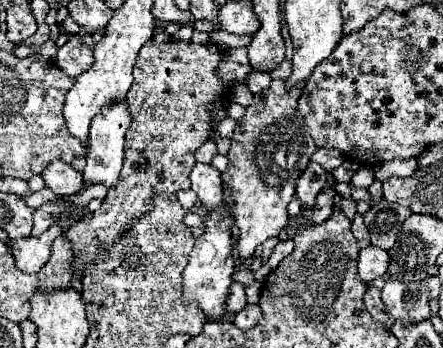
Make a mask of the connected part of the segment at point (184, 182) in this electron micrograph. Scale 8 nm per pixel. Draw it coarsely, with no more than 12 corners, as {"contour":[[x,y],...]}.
{"contour":[[147,42],[127,92],[119,182],[67,230],[81,278],[101,248],[189,190],[231,88],[215,44]]}

